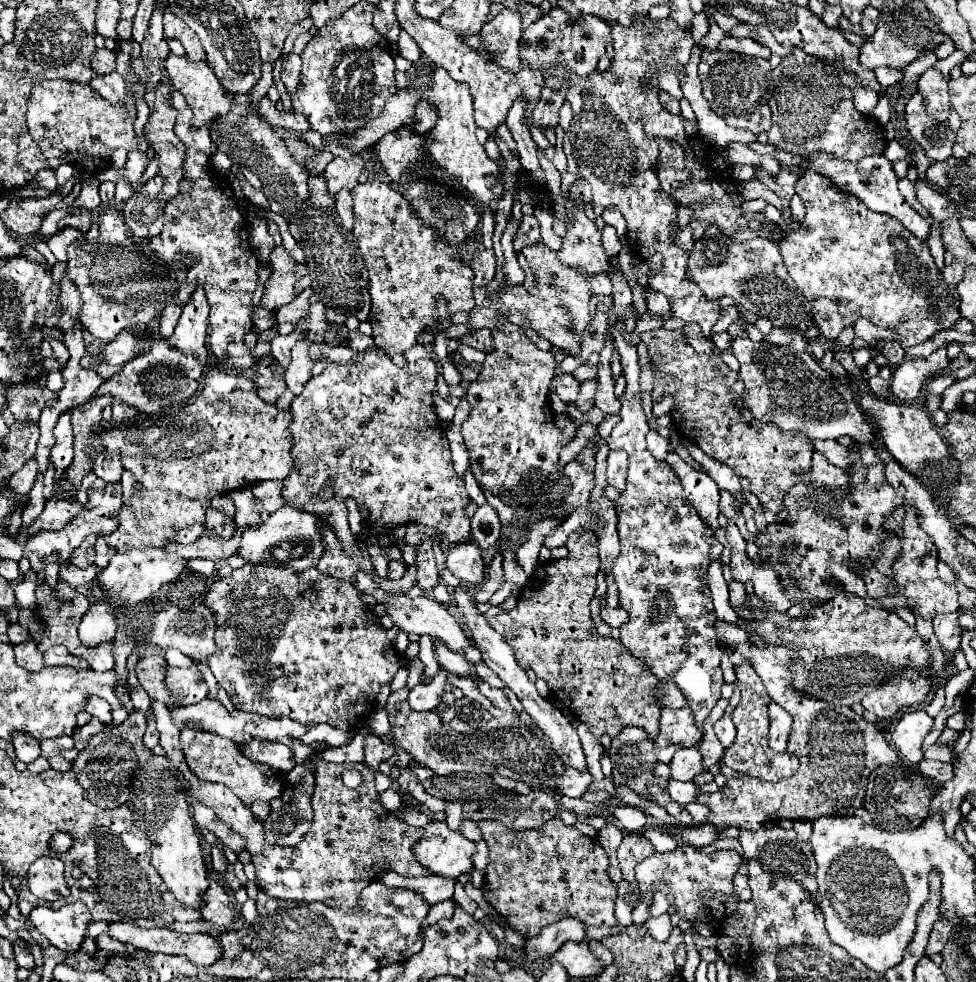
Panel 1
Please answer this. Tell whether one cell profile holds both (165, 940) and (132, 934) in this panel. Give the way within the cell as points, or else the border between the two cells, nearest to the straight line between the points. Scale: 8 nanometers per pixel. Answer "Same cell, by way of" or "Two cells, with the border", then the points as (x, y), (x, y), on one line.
Same cell, by way of (152, 933)

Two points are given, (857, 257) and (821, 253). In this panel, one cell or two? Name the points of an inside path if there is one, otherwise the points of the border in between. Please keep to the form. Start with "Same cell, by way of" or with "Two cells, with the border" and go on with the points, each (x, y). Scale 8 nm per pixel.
Same cell, by way of (839, 258)

